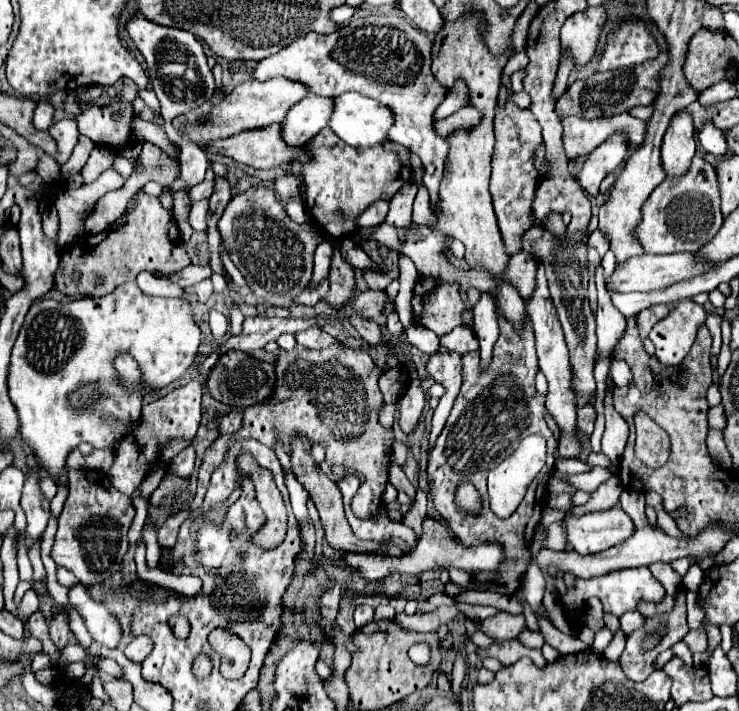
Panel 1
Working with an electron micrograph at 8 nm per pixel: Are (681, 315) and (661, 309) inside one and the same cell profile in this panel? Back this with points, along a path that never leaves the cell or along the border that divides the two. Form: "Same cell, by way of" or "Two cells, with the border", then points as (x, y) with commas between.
Two cells, with the border (653, 355), (655, 346), (649, 337), (649, 333), (652, 331), (653, 325), (656, 325), (658, 320), (664, 319), (669, 313)

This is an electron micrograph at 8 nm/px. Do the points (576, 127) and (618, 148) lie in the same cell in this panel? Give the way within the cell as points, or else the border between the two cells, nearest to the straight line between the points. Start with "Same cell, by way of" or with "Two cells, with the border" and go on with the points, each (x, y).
Two cells, with the border (590, 152), (597, 145), (600, 145), (601, 141), (607, 140), (614, 132), (617, 132), (618, 130), (626, 130), (627, 137), (630, 141), (630, 154)

